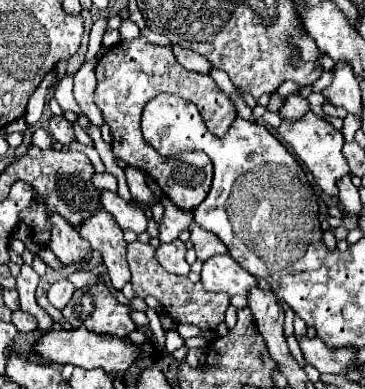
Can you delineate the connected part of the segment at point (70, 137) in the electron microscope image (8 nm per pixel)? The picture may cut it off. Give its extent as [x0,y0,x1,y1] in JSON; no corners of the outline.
[49,115,77,145]

